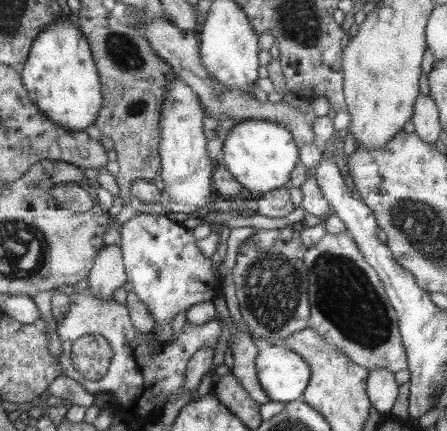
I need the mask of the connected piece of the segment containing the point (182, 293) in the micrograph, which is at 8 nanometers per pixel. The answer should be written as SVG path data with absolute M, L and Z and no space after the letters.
M140 212L122 224L120 229L120 243L123 250L123 262L127 272L127 282L132 285L134 292L142 300L148 311L155 319L156 325L164 325L172 322L175 315L187 311L191 305L202 301L214 301L220 295L218 277L210 269L210 259L202 255L199 247L196 247L194 235L182 227L182 223L174 223L167 214L148 214Z

